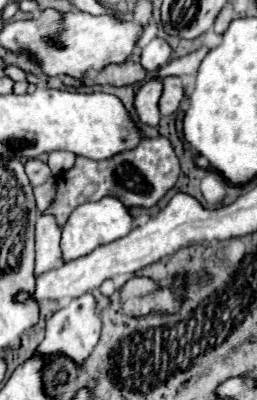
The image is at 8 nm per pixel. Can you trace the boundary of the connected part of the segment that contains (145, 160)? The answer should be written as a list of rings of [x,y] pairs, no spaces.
[[[144,138],[138,148],[120,152],[108,160],[88,160],[78,156],[76,164],[56,178],[58,192],[52,206],[46,210],[54,214],[62,226],[72,210],[84,202],[96,202],[104,196],[118,198],[126,208],[152,208],[156,202],[176,184],[180,176],[178,158],[168,142],[168,138]]]

